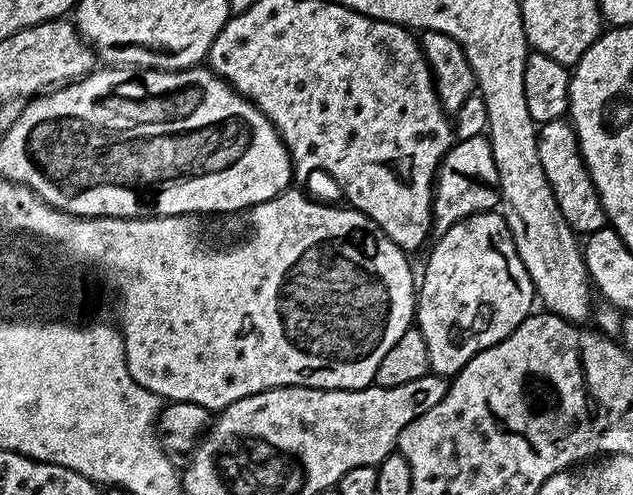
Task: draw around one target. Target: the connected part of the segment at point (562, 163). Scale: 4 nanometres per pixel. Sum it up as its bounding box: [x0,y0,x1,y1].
[536,118,605,234]

